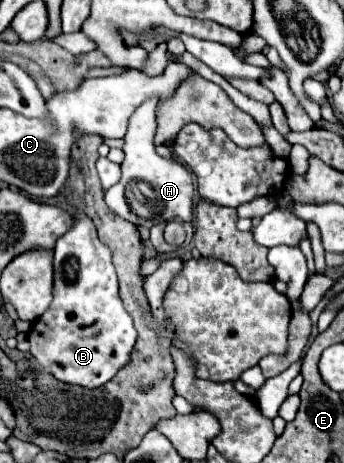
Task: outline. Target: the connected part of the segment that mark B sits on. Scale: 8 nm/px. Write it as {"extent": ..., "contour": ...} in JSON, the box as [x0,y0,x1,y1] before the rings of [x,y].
{"extent":[28,160,136,388],"contour":[[[70,160],[70,178],[62,192],[76,208],[78,216],[74,218],[74,226],[56,242],[54,300],[28,332],[30,354],[40,368],[56,380],[82,388],[98,388],[110,382],[116,372],[130,362],[130,352],[136,344],[136,330],[118,296],[112,252],[100,242],[94,222],[90,222],[82,212],[84,180],[74,160]]]}

